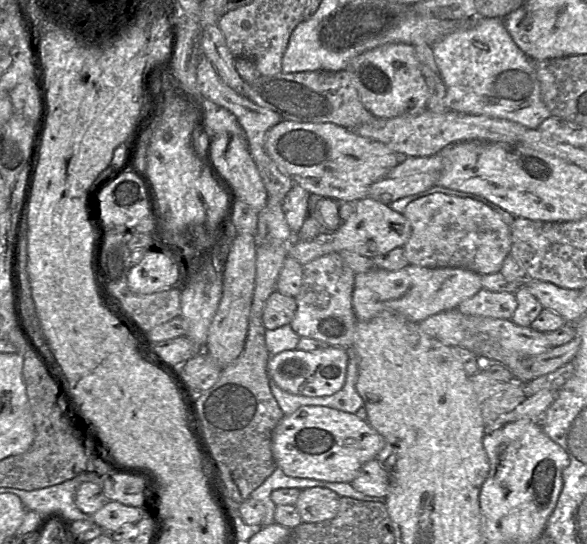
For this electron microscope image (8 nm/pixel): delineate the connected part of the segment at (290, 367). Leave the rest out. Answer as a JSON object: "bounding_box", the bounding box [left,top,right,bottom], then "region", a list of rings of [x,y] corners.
{"bounding_box":[267,346,348,397],"region":[[[328,346],[319,351],[303,351],[298,348],[271,355],[267,362],[269,378],[281,389],[308,397],[330,396],[342,389],[345,383],[348,351],[346,348]]]}

